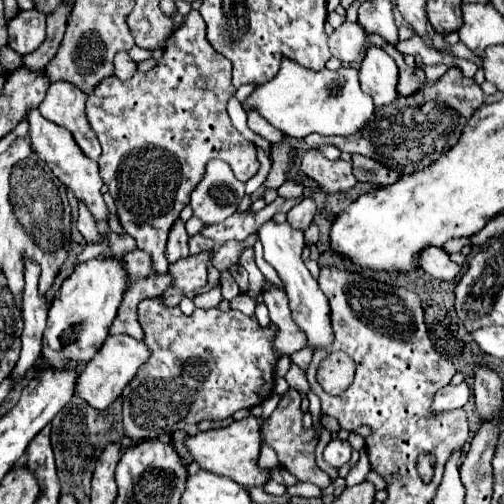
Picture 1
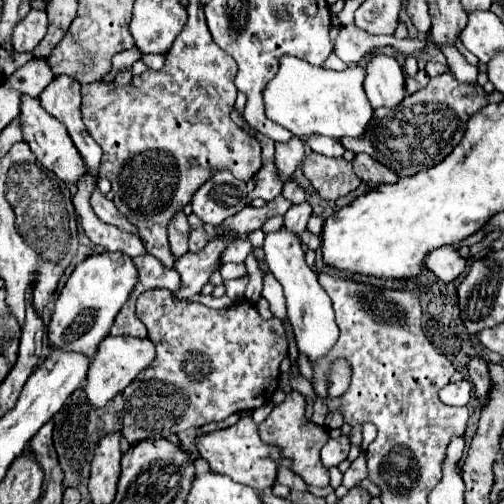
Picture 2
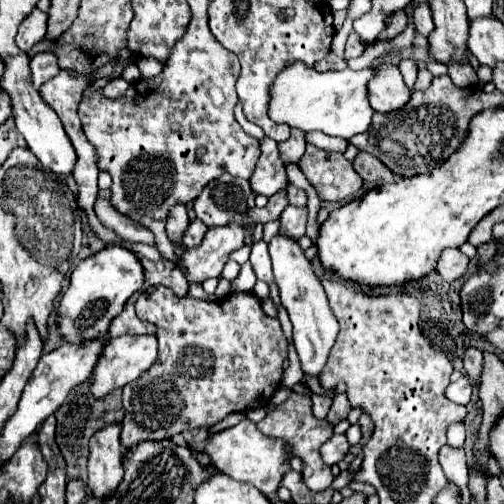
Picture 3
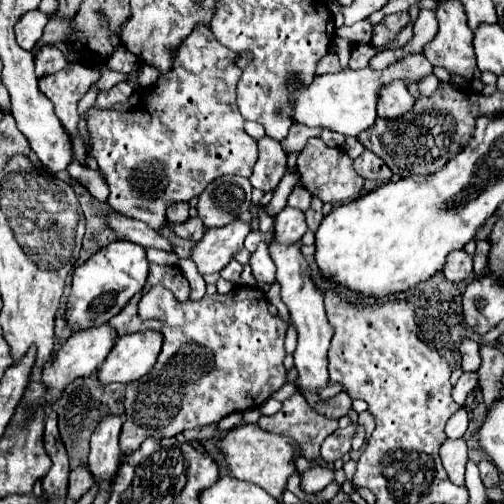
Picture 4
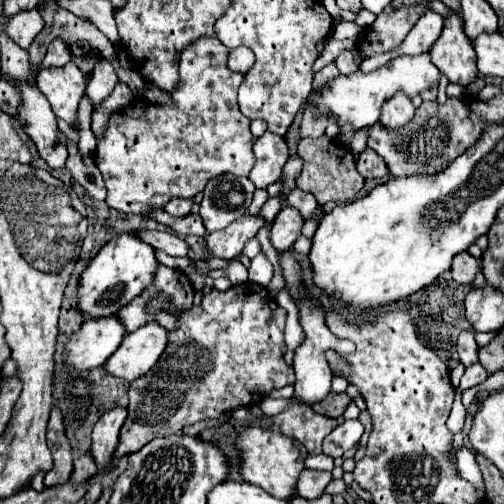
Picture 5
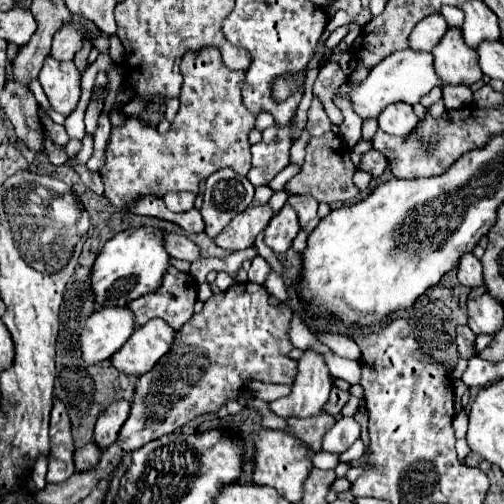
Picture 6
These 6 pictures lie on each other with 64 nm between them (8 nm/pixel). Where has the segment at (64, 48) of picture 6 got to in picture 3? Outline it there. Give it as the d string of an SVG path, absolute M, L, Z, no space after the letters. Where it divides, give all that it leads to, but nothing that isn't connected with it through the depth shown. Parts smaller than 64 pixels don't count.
M40 52L30 60L30 76L32 76L32 86L38 90L44 82L54 78L58 74L58 64L56 56L52 52Z

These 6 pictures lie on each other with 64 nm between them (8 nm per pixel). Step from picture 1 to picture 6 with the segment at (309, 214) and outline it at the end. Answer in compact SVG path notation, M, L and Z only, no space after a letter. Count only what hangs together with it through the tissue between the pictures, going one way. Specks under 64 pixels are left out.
M286 204L278 214L272 216L268 228L266 228L266 244L276 252L284 254L290 246L296 234L300 232L300 222L290 204Z

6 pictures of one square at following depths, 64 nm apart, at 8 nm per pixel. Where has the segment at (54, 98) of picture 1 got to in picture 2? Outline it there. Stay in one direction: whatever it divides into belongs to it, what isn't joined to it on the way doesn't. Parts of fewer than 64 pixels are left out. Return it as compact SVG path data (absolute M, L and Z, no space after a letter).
M70 76L54 78L48 84L48 88L42 92L42 98L40 98L40 104L44 106L44 110L48 110L50 116L60 120L68 128L86 166L92 170L92 174L96 174L102 150L92 140L92 136L88 134L88 130L82 122L80 102L82 102L80 84L76 80L72 80Z

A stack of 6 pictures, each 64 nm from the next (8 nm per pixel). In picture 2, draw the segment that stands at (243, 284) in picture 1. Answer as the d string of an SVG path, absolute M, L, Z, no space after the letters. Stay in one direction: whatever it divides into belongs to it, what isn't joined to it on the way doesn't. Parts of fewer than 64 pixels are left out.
M224 264L220 268L220 274L224 280L232 280L232 278L242 278L246 276L246 268L244 264Z

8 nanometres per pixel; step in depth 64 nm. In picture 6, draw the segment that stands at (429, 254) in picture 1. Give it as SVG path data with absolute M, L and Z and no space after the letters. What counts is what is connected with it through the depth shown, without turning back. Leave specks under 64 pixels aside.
M472 252L460 256L460 262L458 262L456 270L458 270L458 280L460 280L460 284L464 284L464 286L474 288L474 286L480 286L480 284L484 282L482 264L480 264L480 260L478 260Z

